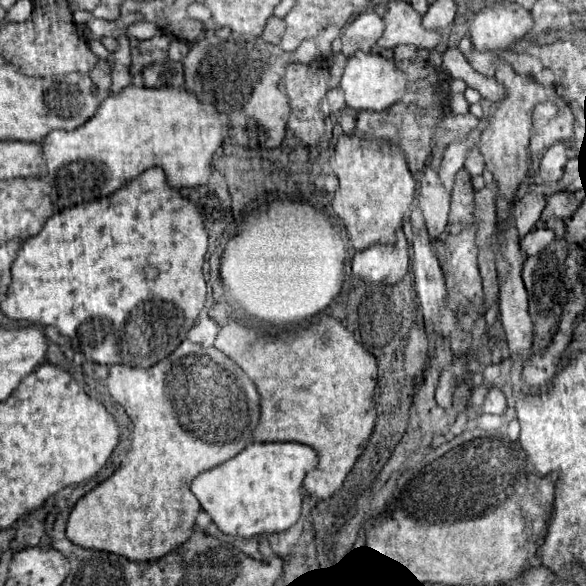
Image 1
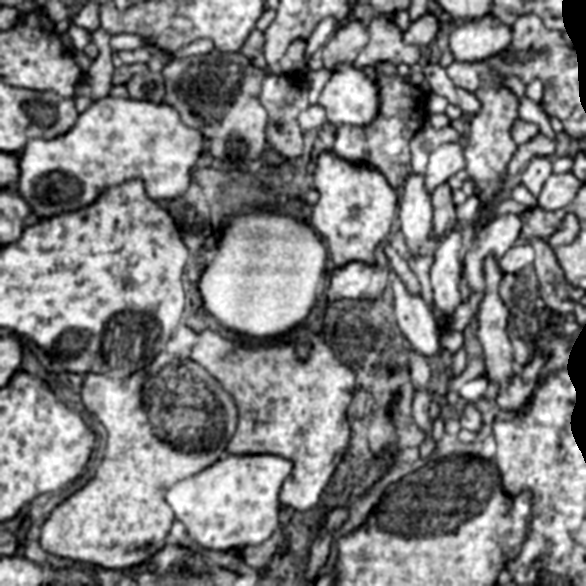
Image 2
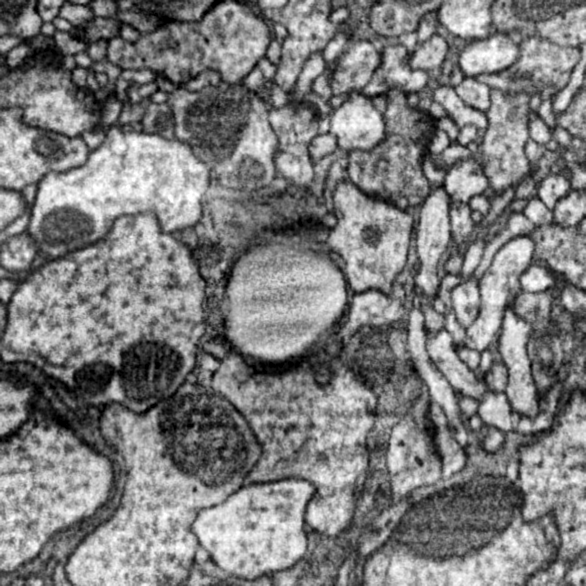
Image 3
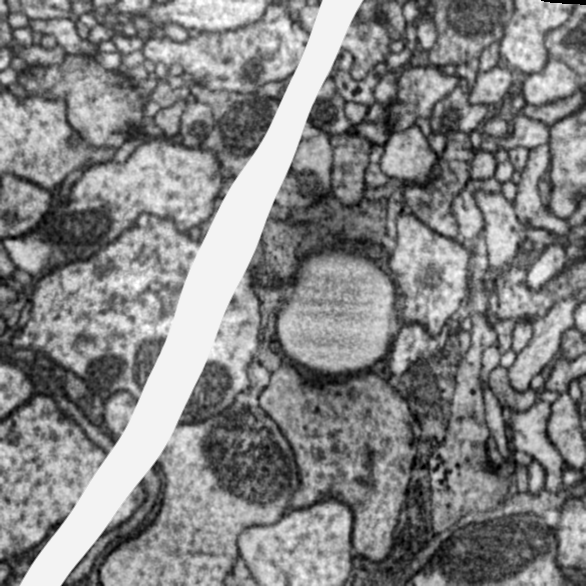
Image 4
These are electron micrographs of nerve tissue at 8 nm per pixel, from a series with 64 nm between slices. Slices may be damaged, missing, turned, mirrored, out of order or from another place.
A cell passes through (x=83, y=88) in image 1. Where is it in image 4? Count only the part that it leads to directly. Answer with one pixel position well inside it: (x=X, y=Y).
(x=34, y=139)

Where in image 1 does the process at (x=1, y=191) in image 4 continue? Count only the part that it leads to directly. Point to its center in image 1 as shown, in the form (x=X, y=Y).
(x=8, y=159)

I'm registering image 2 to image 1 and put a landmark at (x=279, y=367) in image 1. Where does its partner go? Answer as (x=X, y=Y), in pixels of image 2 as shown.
(x=256, y=380)

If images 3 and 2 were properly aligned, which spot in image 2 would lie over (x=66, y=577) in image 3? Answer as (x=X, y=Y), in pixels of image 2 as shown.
(x=38, y=542)

